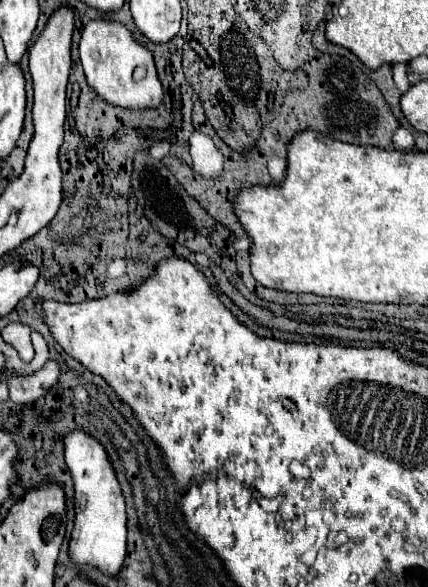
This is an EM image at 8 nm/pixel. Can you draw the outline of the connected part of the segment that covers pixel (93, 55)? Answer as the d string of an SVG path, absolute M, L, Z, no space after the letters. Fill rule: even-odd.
M108 20L88 22L80 40L80 62L88 86L104 102L126 108L130 112L144 112L148 108L164 106L164 88L158 80L154 58L148 48L140 46L132 38L126 26Z

